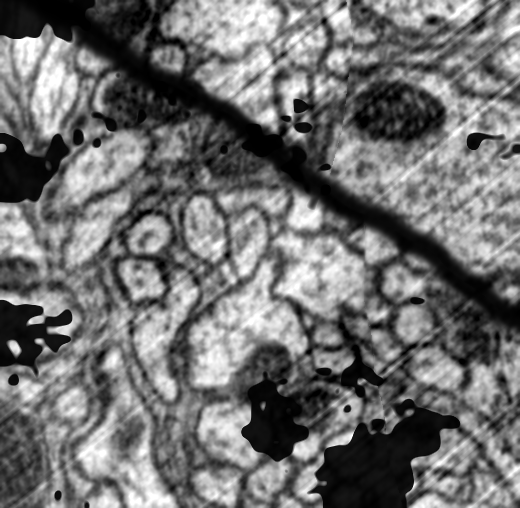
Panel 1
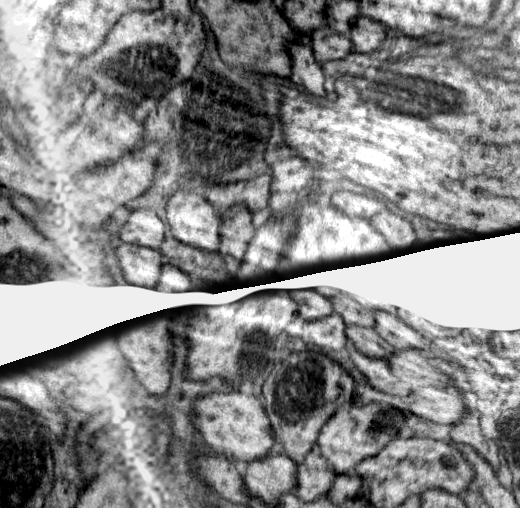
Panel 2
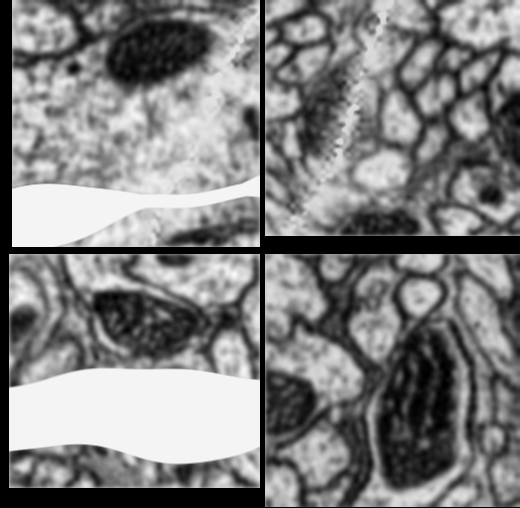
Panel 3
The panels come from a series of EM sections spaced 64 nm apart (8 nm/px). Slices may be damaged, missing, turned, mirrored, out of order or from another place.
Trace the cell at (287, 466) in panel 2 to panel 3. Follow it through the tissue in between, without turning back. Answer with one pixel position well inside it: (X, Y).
(276, 483)

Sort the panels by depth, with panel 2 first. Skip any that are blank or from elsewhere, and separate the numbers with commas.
2, 1, 3

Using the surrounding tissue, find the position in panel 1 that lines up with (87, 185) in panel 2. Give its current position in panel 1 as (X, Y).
(107, 193)

